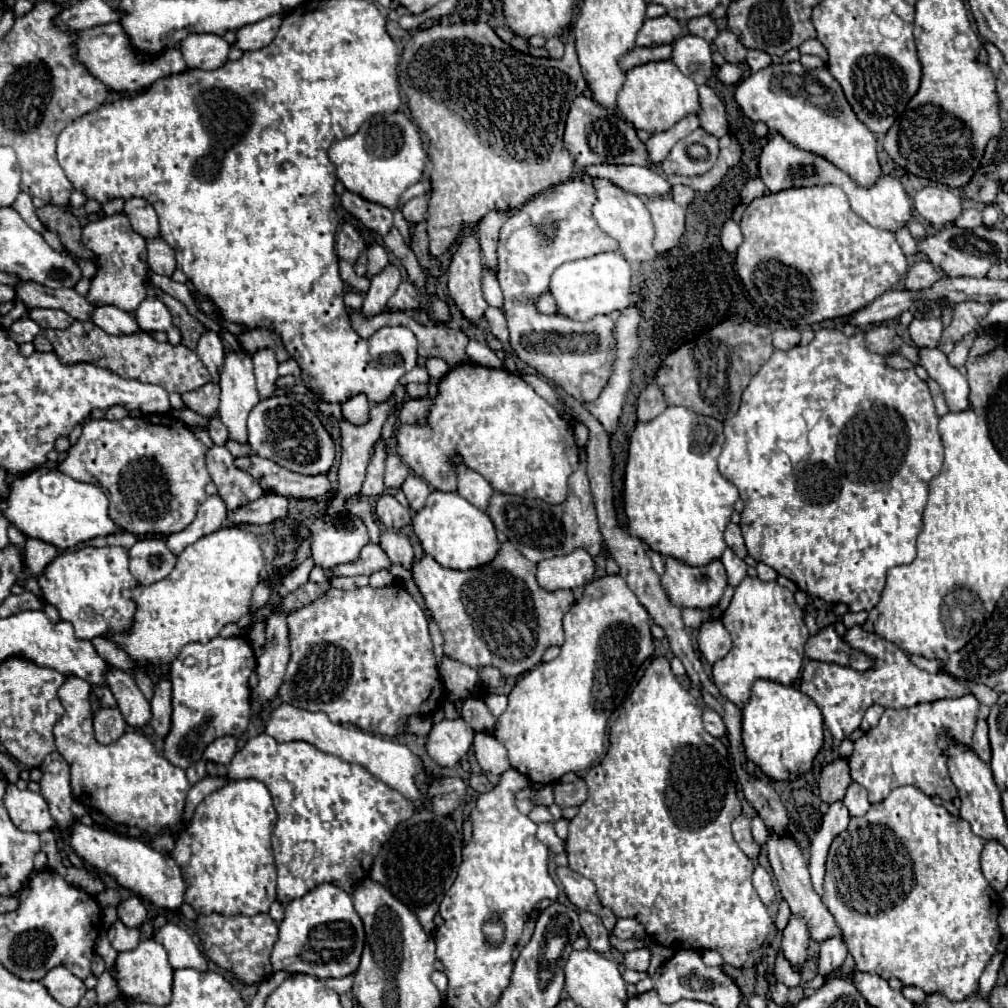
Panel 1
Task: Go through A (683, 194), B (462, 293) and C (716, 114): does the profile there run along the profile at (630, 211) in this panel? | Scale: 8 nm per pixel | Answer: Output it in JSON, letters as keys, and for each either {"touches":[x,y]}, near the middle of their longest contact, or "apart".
{"A":"apart","B":"apart","C":"apart"}

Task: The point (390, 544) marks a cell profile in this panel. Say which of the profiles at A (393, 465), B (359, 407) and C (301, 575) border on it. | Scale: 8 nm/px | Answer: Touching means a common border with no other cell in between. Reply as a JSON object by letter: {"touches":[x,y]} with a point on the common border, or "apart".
{"A":"apart","B":"apart","C":"apart"}

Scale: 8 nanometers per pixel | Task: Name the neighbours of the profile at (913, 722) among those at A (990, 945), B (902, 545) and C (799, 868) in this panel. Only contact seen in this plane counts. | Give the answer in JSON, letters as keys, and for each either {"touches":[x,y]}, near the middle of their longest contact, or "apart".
{"A":{"touches":[900,787]},"B":"apart","C":"apart"}

